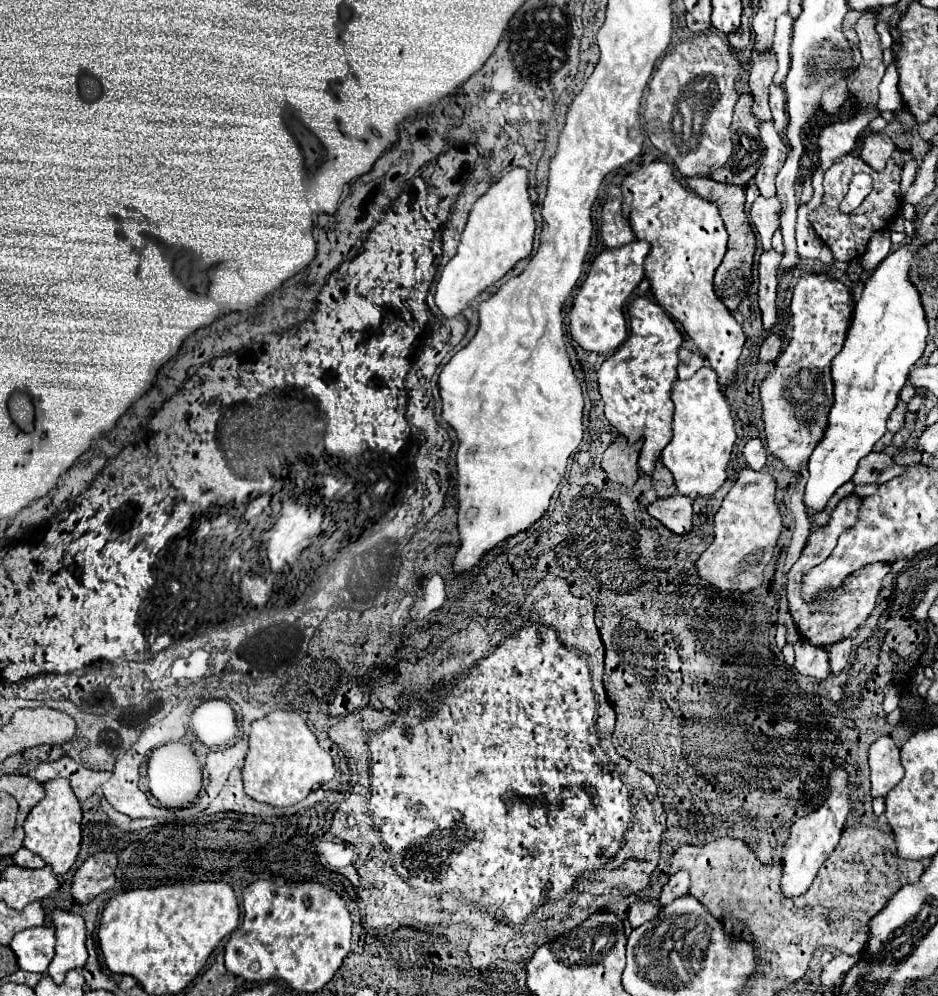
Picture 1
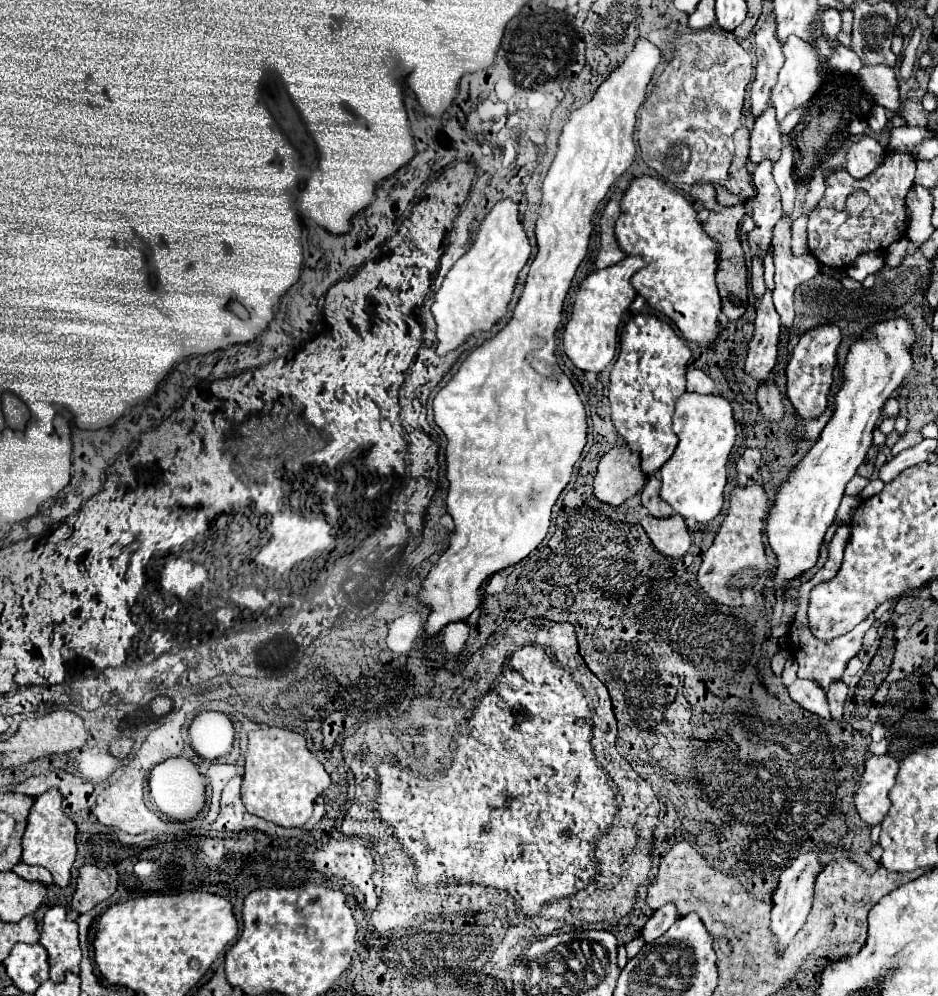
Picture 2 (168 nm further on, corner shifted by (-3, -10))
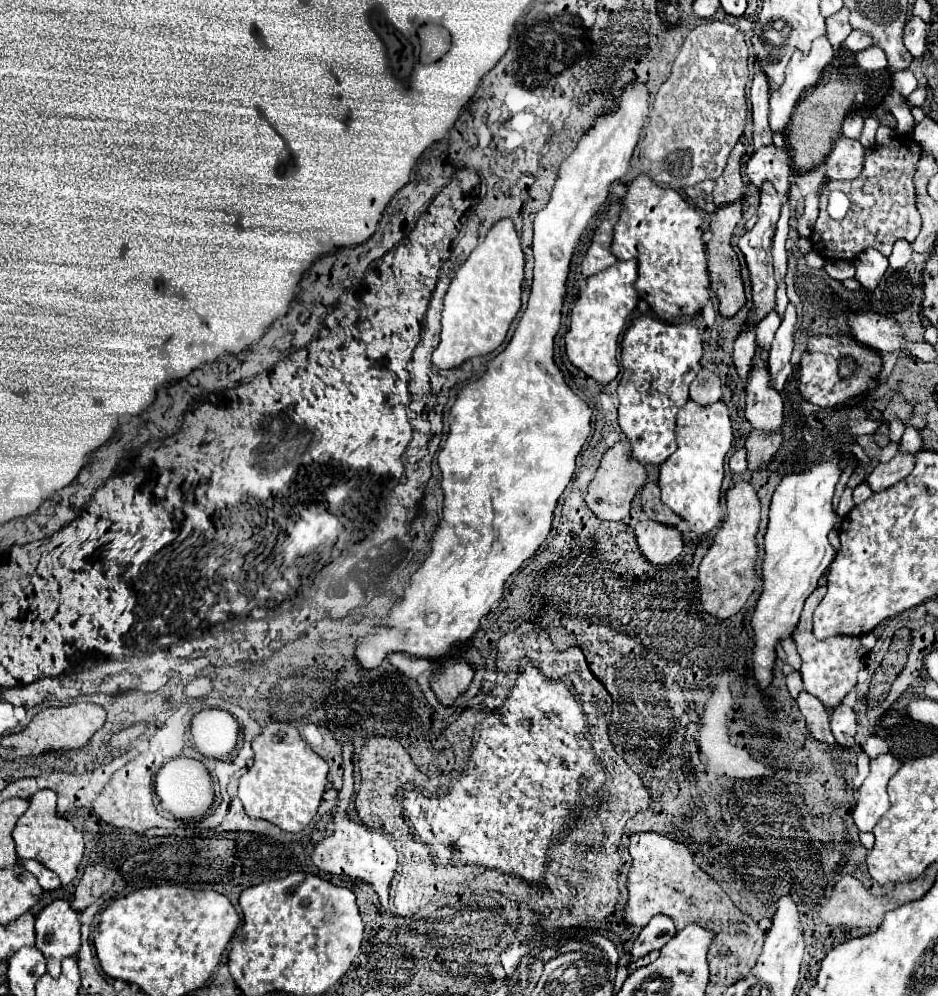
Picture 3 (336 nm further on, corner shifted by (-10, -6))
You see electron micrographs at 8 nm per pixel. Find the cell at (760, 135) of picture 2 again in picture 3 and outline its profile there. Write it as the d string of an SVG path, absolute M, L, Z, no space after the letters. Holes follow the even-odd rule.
M775 144L759 148L747 162L747 176L757 188L761 188L763 180L771 180L779 194L787 194L791 186L791 166L787 148L777 148Z

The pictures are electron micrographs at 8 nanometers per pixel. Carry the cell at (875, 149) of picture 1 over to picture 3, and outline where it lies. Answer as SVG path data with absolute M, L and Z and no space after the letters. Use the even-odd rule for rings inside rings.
M841 136L835 142L833 152L825 158L827 164L827 178L833 180L853 180L859 176L863 168L863 154L867 152L859 140L851 140Z

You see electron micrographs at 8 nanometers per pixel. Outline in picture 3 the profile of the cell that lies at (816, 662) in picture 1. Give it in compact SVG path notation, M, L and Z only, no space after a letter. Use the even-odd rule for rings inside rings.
M799 692L799 698L797 698L797 706L801 710L801 714L805 716L807 720L807 728L811 730L811 736L819 742L825 742L829 746L835 744L835 736L831 734L831 728L829 728L829 710L823 706L823 702L809 694L809 692Z

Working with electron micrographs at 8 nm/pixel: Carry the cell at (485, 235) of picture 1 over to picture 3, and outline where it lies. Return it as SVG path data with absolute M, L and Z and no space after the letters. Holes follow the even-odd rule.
M501 218L489 230L485 242L477 246L463 266L455 272L443 298L441 342L433 352L433 364L439 368L455 368L471 356L493 352L507 336L507 330L521 308L525 254L521 236L511 218Z

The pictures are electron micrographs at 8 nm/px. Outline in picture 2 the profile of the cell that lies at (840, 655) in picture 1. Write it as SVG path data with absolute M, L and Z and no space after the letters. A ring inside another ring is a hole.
M836 682L836 686L830 686L826 692L828 698L828 706L830 706L830 716L834 722L842 722L842 708L844 708L844 700L846 700L846 684L844 682Z

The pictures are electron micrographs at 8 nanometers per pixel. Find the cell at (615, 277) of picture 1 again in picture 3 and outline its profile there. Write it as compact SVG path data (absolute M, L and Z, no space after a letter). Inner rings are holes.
M619 260L607 270L587 278L585 290L579 294L575 308L571 312L569 332L565 334L565 352L573 366L583 370L597 382L611 382L619 374L617 366L617 338L639 302L635 290L637 280L637 260Z

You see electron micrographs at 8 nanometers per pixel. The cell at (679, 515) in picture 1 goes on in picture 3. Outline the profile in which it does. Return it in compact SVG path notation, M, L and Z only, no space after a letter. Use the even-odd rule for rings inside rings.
M643 520L635 526L635 536L639 550L651 564L659 564L659 560L671 560L671 556L679 556L683 550L683 536L675 526Z

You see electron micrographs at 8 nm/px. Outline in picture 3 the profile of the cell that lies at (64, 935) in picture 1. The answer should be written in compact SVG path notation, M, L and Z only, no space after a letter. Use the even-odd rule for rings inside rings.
M53 900L35 916L37 948L47 958L47 972L53 978L61 974L63 958L77 956L81 946L79 914L67 900Z

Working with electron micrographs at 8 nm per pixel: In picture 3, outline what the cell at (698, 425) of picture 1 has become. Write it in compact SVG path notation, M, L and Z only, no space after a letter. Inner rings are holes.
M687 402L677 414L677 444L679 448L661 464L659 488L661 500L681 518L689 522L689 528L697 534L707 534L725 516L721 508L721 484L725 456L733 444L733 428L729 408L725 402L713 402L699 406Z

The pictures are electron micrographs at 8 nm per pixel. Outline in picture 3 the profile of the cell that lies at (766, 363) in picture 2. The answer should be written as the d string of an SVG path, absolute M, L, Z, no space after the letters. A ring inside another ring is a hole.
M757 346L751 362L751 374L747 378L747 406L745 416L753 428L777 430L783 424L783 400L771 386L771 372L767 370L769 352Z

